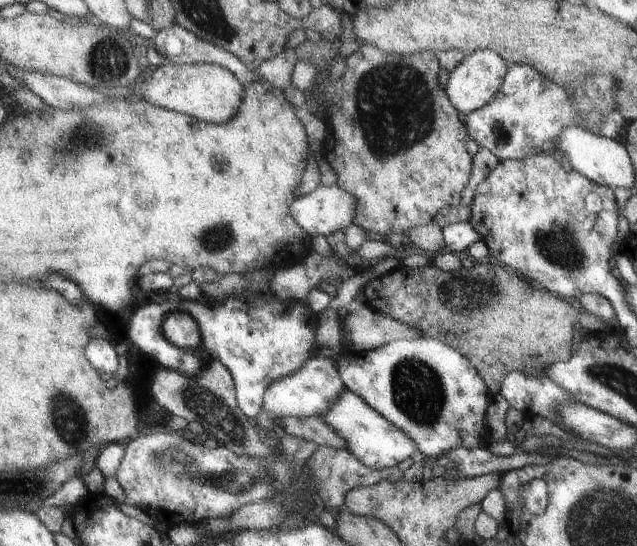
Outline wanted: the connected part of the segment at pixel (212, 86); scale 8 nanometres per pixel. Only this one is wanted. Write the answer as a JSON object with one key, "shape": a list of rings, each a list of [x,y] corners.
{"shape":[[[165,64],[165,66],[157,66],[157,70],[147,80],[141,80],[131,92],[141,94],[145,100],[149,100],[155,106],[183,112],[183,114],[189,114],[197,120],[215,124],[215,122],[227,122],[239,114],[241,104],[245,102],[245,90],[247,88],[237,78],[237,74],[233,74],[233,70],[227,70],[221,64]]]}

